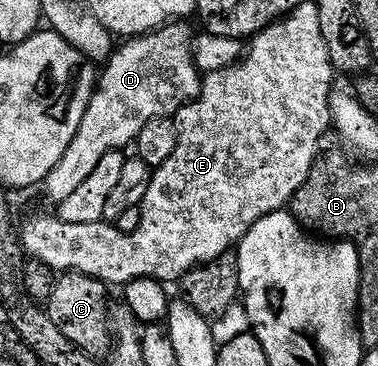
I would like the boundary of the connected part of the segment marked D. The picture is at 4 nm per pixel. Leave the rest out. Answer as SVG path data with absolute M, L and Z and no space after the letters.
M175 20L167 22L165 26L157 30L150 30L147 34L135 34L127 37L126 42L117 47L106 59L97 75L94 91L88 100L88 108L84 108L84 116L80 116L80 128L76 128L76 136L68 140L68 148L64 148L64 156L56 160L52 172L42 179L41 189L46 189L46 194L54 204L64 200L68 192L76 189L76 184L91 174L92 168L104 152L109 150L122 150L129 147L134 137L153 118L168 118L178 113L178 109L185 102L191 102L202 87L202 78L198 66L194 63L194 39L195 35L190 34L189 21Z

